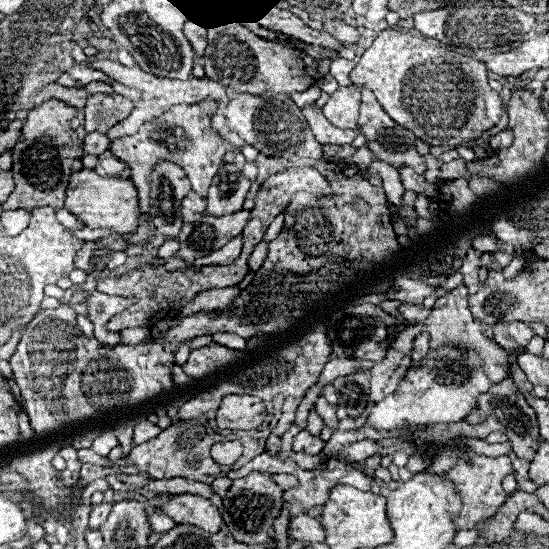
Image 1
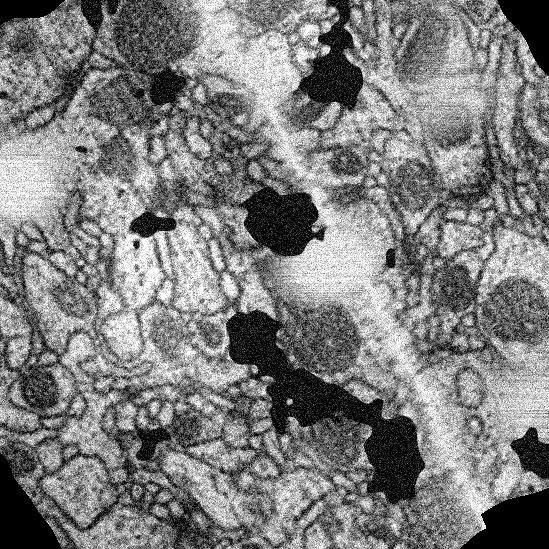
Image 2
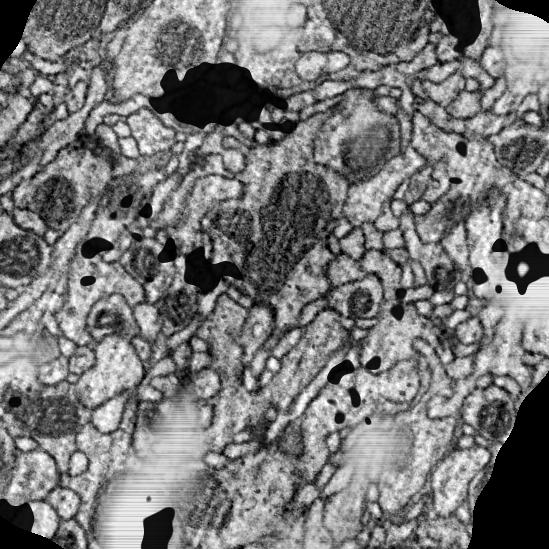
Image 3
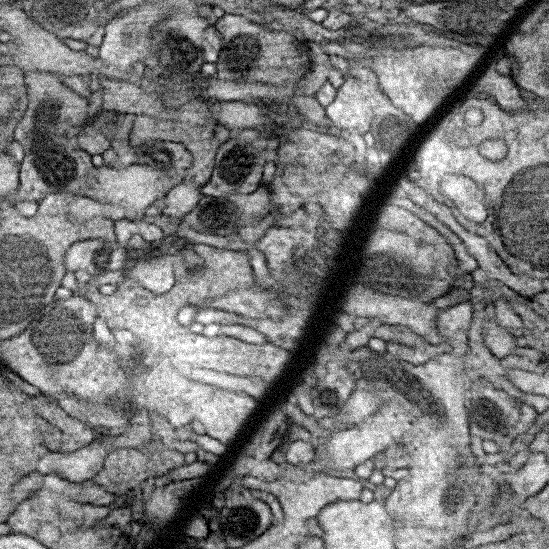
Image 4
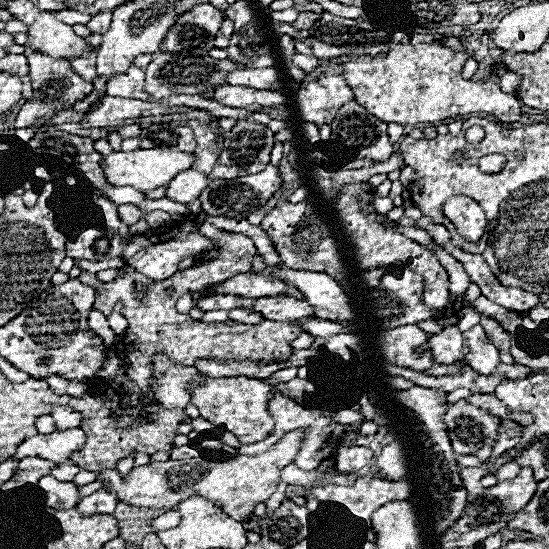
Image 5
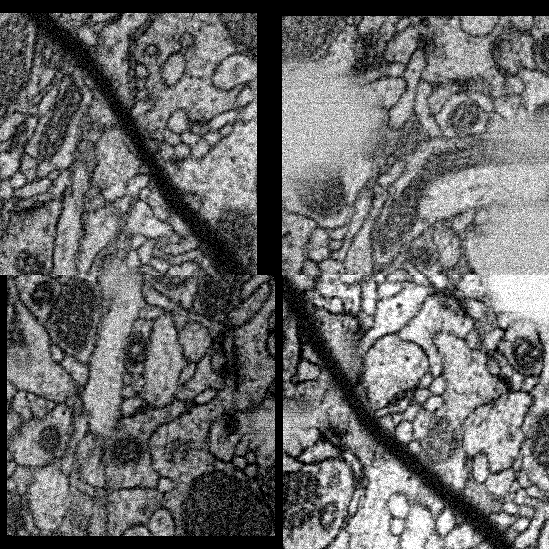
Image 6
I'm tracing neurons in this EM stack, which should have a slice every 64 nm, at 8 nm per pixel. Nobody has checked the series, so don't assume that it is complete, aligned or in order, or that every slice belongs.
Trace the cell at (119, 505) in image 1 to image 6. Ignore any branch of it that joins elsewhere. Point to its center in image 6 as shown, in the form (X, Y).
(499, 484)

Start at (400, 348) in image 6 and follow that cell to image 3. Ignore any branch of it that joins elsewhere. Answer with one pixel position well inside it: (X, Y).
(219, 510)

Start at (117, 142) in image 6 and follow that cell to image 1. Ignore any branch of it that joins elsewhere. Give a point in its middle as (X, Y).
(342, 113)

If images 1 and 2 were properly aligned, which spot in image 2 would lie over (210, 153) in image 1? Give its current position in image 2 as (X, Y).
(361, 137)

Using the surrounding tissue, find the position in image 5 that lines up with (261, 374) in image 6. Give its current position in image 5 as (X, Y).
(156, 262)

